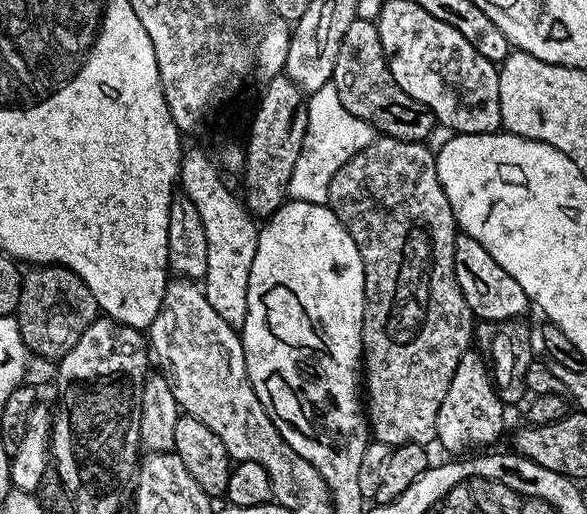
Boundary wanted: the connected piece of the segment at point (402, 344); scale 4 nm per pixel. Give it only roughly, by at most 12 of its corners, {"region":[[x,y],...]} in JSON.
{"region":[[376,137],[327,204],[364,265],[364,407],[436,439],[476,323],[425,142]]}

